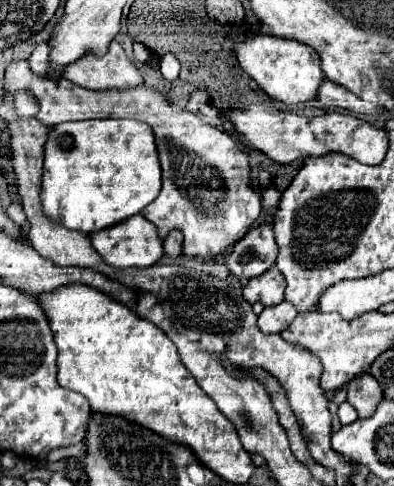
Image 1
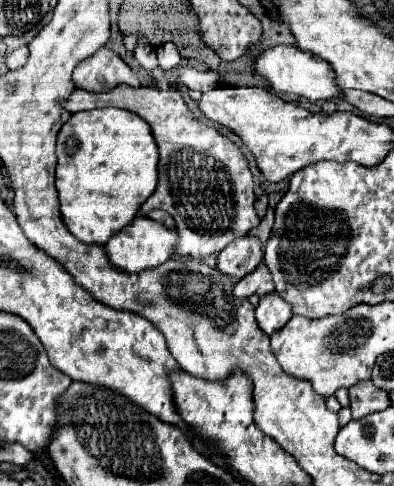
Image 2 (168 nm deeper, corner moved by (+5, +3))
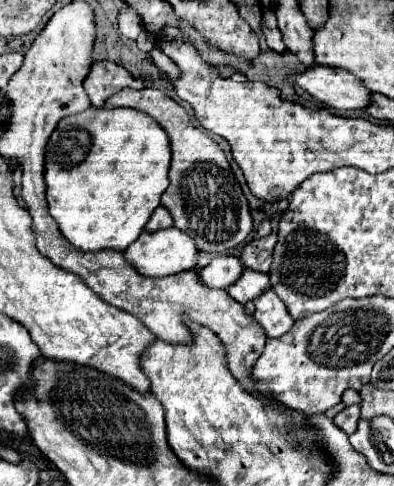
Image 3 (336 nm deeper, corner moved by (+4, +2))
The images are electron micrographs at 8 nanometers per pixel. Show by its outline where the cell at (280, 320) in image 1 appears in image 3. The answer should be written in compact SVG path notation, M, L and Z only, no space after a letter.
M268 289L258 299L254 299L254 305L256 305L254 319L264 327L268 337L280 337L288 333L290 327L294 325L294 319L290 317L286 305L272 289Z

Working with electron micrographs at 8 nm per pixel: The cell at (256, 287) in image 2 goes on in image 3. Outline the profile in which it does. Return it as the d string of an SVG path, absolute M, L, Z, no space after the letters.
M246 269L242 273L242 277L234 285L228 287L228 293L232 299L236 299L238 303L244 305L268 289L270 289L270 275L268 273Z

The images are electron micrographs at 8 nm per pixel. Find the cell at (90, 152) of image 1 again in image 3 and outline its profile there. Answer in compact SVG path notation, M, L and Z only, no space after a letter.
M86 109L86 113L78 113L74 117L66 117L58 123L56 131L52 133L48 147L46 147L46 199L50 207L50 215L56 219L62 235L80 251L102 251L102 249L114 249L114 251L124 251L130 243L138 239L138 235L144 231L144 225L150 217L150 213L160 205L160 195L168 187L168 167L170 167L170 141L166 139L164 129L148 115L142 111L134 109Z

